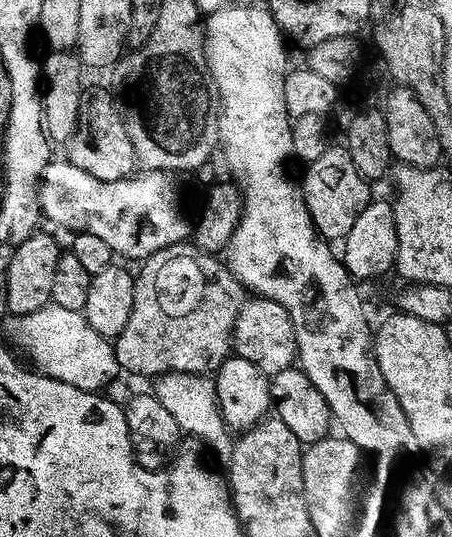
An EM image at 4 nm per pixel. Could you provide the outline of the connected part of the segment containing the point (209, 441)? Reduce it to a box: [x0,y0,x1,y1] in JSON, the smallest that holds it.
[154,373,234,463]

